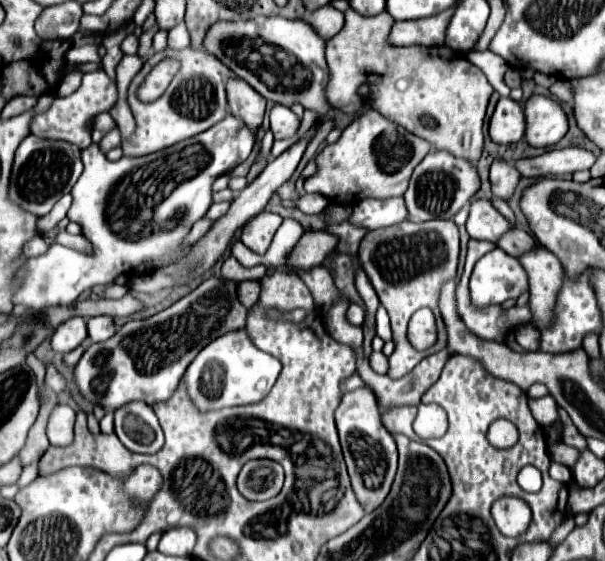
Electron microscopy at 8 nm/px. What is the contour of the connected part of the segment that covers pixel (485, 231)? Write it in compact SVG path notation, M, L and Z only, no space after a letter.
M472 199L470 217L468 217L466 229L468 229L470 237L474 237L474 239L484 239L484 241L498 243L498 239L506 231L512 231L512 225L510 225L510 221L504 215L500 215L492 207L490 201Z

